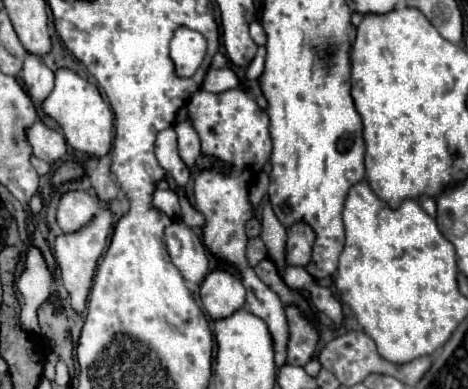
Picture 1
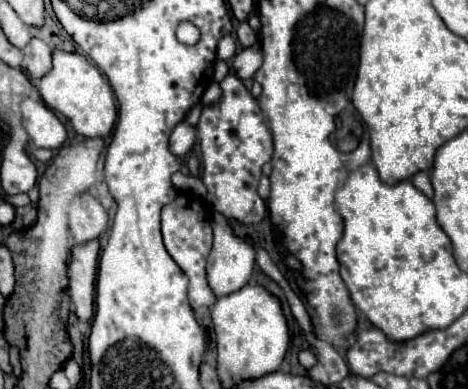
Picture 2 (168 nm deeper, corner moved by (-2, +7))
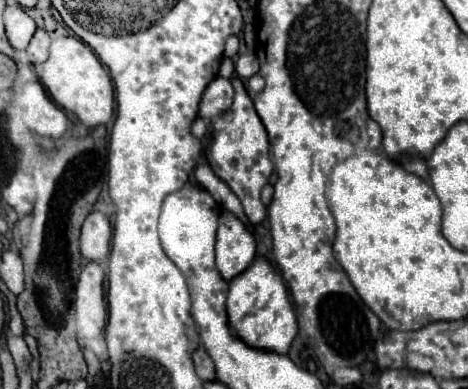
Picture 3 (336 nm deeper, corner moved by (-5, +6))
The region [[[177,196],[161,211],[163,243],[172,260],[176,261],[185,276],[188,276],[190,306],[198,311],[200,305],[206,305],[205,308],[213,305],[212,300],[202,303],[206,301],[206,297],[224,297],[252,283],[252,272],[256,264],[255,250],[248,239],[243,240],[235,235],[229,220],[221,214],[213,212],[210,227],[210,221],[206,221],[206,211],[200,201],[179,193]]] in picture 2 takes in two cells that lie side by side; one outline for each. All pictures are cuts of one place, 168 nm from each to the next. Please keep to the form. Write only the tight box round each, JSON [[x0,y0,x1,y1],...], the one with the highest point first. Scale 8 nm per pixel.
[[161,194,213,311],[206,212,256,299]]

